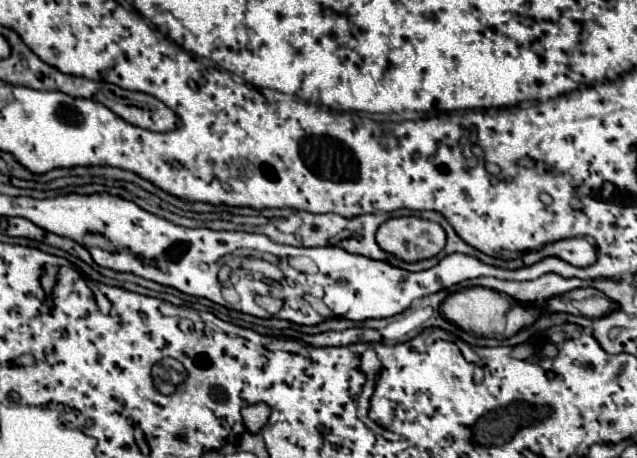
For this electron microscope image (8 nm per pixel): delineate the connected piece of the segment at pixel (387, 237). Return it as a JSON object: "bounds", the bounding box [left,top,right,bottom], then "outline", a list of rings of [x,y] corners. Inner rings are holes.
{"bounds":[377,216,445,262],"outline":[[[415,216],[391,218],[379,226],[377,244],[403,262],[419,262],[443,250],[445,232],[439,224]]]}

